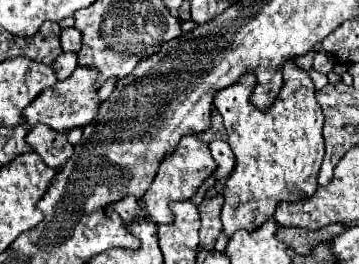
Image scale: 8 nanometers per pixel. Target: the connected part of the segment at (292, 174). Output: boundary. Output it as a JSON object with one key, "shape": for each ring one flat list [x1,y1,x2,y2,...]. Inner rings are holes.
{"shape":[[293,59,285,61,281,93,267,109,257,109,251,103,251,93,255,85,257,85,255,73,247,71,245,75,241,75,241,79,235,85,229,85,217,91,213,99,213,105,223,115,223,123,227,129,227,141,235,153,235,169,225,183,225,191,223,191,225,205,221,209,223,231,227,237,231,237,239,229,253,231,261,223,265,223,265,219,273,219,273,213,279,201,293,201,297,197,311,195,317,189,317,175,319,175,321,159,325,155,323,135,321,135,323,111,319,103,315,101,315,87,307,71,299,69]]}

